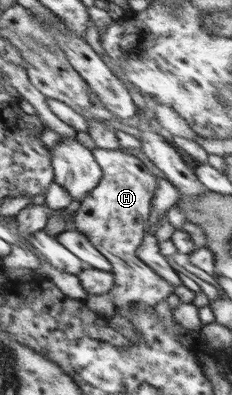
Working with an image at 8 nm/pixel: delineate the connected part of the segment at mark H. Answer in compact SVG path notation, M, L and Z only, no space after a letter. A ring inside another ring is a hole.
M96 148L93 156L103 175L96 188L84 200L73 206L75 214L75 234L84 234L113 265L115 283L108 292L116 314L127 318L126 308L138 308L146 312L168 298L173 286L151 270L137 257L137 248L142 244L143 235L151 214L150 201L158 188L157 176L149 171L141 161L121 149L106 150Z

